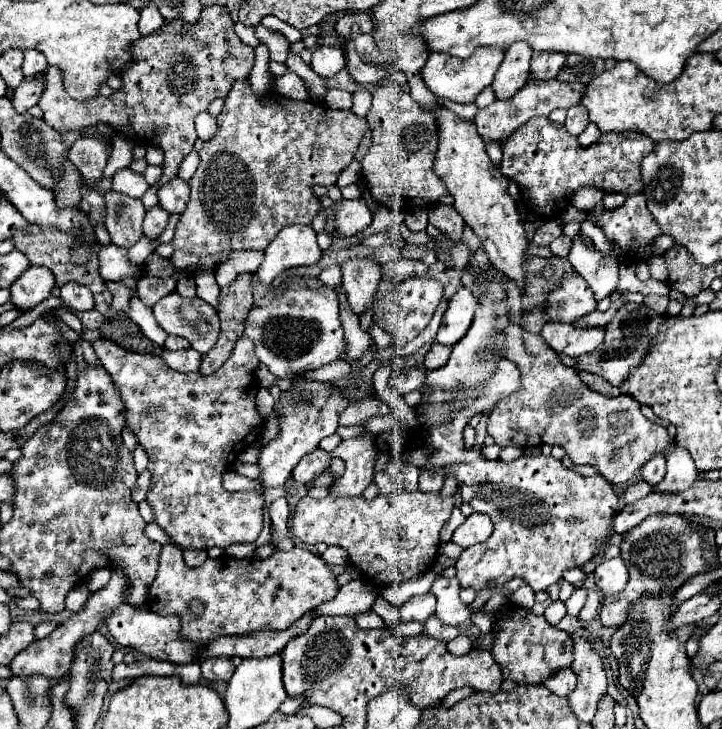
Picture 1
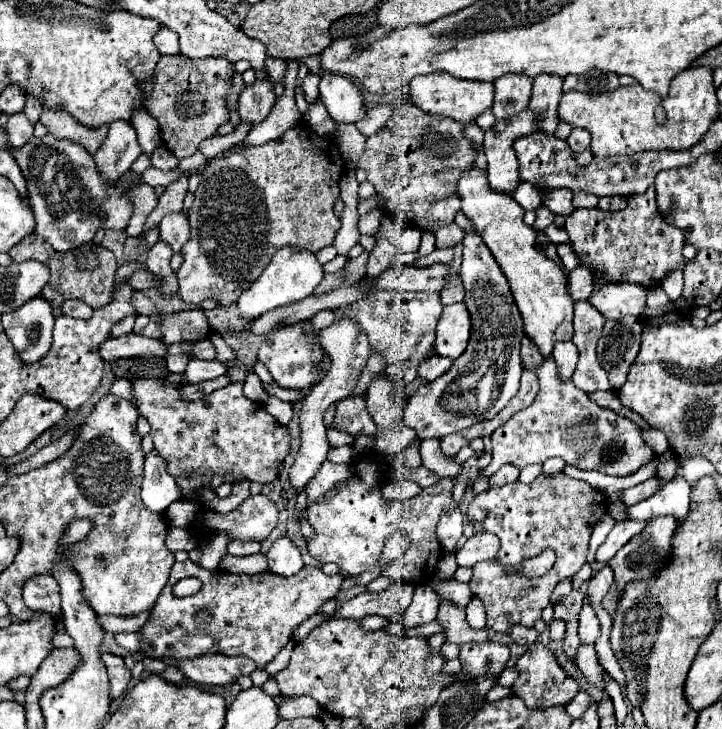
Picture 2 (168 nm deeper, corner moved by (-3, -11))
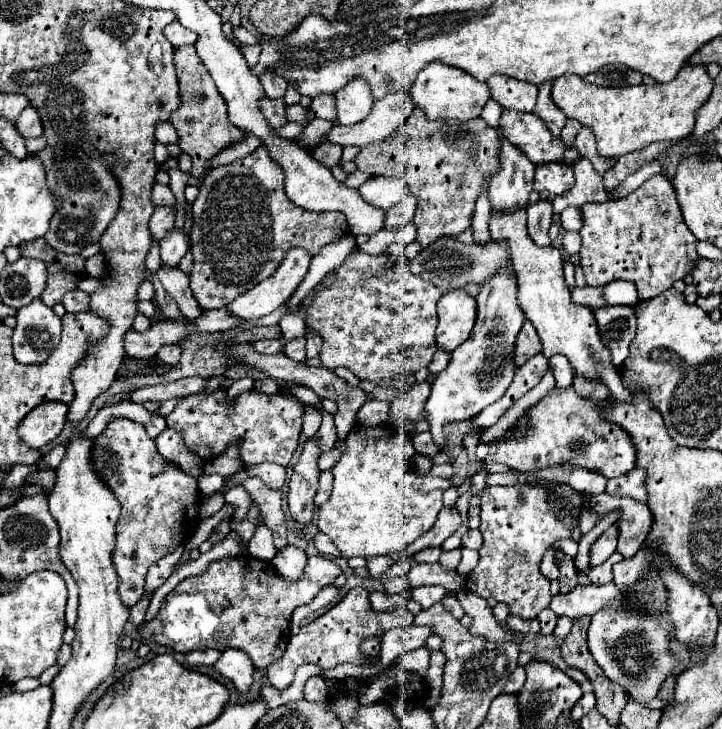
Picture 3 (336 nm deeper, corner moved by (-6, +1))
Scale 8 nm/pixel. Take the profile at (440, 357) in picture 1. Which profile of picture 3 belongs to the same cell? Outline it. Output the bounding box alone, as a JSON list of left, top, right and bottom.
[428,348,450,374]

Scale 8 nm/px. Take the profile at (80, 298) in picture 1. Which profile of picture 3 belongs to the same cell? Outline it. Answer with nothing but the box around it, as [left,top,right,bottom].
[62,290,90,312]

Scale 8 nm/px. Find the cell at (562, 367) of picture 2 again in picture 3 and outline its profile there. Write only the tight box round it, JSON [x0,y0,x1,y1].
[548,356,576,388]

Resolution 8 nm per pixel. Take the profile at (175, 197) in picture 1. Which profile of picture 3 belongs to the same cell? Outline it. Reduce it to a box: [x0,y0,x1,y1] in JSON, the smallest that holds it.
[160,228,188,266]

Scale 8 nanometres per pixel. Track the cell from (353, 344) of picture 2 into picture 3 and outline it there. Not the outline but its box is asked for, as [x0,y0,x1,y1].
[288,436,322,524]

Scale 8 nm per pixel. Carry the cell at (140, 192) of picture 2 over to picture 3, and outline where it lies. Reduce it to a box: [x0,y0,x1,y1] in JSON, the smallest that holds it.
[150,182,176,206]

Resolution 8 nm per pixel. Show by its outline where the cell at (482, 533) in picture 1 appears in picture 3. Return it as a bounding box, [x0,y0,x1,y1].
[462,530,482,550]

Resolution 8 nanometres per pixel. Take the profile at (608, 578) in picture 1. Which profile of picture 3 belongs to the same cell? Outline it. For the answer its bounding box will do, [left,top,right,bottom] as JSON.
[588,552,622,586]

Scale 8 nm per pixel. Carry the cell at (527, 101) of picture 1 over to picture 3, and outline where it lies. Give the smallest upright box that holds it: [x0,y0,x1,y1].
[488,136,534,210]

